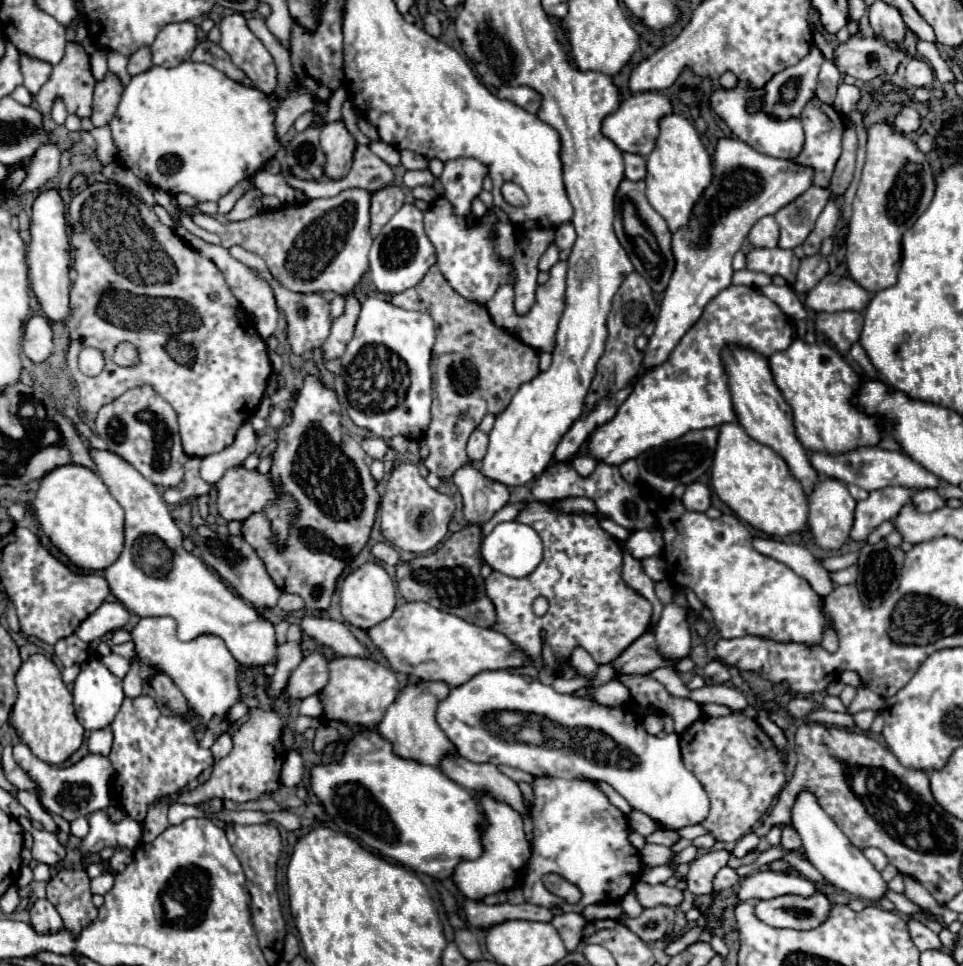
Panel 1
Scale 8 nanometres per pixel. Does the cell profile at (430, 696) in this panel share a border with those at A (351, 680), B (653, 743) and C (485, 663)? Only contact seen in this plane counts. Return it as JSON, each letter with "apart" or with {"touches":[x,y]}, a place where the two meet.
{"A":{"touches":[387,708]},"B":{"touches":[439,725]},"C":{"touches":[432,680]}}

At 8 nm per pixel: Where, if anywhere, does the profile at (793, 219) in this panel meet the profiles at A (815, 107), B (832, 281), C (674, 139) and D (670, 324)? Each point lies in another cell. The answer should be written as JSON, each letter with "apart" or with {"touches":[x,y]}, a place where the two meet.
{"A":{"touches":[820,187]},"B":"apart","C":"apart","D":{"touches":[794,199]}}

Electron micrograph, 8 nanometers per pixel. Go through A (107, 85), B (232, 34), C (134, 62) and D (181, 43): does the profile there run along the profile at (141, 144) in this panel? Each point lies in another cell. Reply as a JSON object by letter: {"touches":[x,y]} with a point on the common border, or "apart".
{"A":{"touches":[117,106]},"B":{"touches":[260,90]},"C":{"touches":[143,71]},"D":{"touches":[173,66]}}

